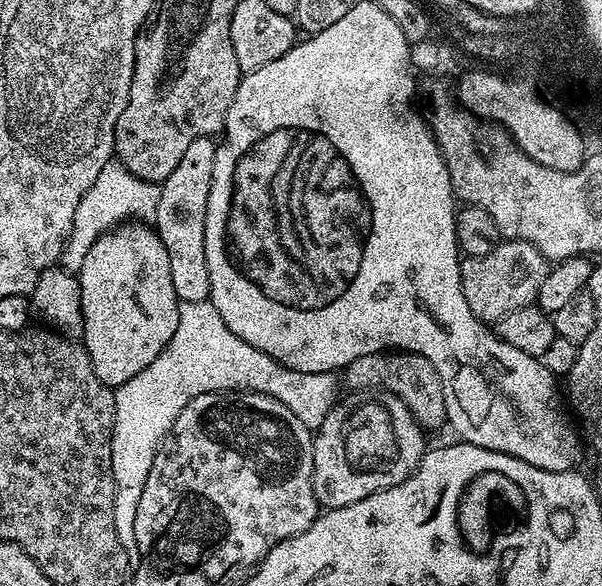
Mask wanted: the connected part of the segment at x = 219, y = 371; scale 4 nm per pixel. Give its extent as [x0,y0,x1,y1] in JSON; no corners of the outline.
[112,300,340,552]

